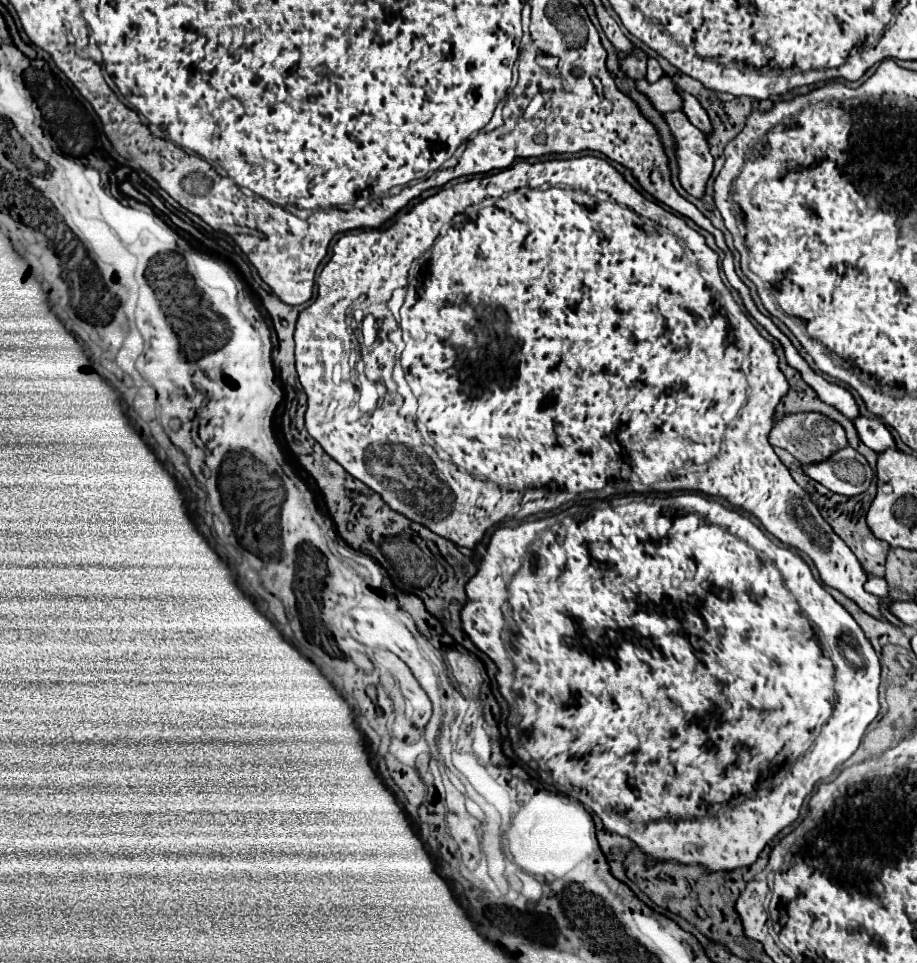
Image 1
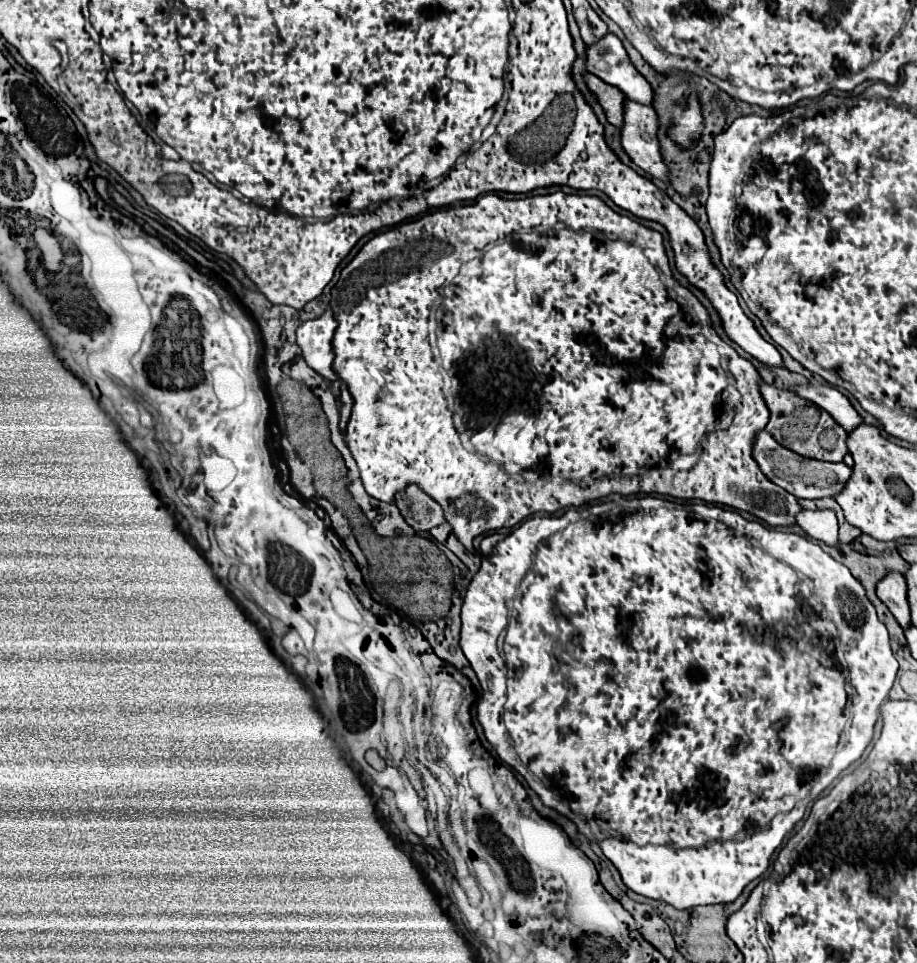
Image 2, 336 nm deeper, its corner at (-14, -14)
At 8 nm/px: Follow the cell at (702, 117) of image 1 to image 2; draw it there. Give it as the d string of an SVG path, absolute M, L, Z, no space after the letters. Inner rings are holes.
M610 32L602 42L588 48L588 72L612 86L618 86L634 102L644 106L654 104L654 90L650 82L634 68L622 42Z

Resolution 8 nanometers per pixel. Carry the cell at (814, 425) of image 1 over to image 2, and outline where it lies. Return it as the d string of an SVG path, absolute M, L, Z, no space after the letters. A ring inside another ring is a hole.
M762 384L760 386L762 396L768 404L770 410L770 422L766 426L766 430L786 448L790 448L792 452L806 456L806 458L814 458L814 460L828 460L828 462L842 462L848 446L848 432L834 422L834 418L830 418L830 414L826 414L820 406L814 406L812 402L800 398L794 392L788 390L778 390L770 384Z

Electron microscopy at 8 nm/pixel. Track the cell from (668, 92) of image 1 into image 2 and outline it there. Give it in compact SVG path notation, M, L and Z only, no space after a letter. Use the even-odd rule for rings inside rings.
M586 74L586 82L588 82L590 90L598 96L598 100L608 116L608 122L614 126L622 126L624 124L624 98L626 98L622 94L622 90L602 82L594 74Z

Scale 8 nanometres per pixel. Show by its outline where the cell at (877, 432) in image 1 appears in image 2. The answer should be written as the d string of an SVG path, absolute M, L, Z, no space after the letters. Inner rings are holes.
M810 384L810 386L796 388L796 394L806 398L806 400L810 400L810 402L814 402L822 410L826 410L848 432L856 430L860 424L864 424L862 416L854 410L850 400L842 392L832 388L832 386L812 386Z

